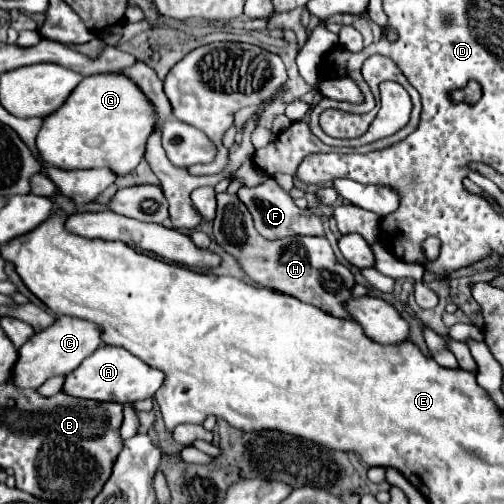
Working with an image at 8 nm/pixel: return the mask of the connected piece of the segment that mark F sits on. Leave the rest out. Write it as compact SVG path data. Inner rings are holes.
M267 178L263 184L259 184L255 188L243 186L237 192L237 196L249 208L259 234L267 240L279 240L279 238L287 238L287 236L323 236L325 234L321 218L315 216L311 210L297 208L293 198L273 178Z

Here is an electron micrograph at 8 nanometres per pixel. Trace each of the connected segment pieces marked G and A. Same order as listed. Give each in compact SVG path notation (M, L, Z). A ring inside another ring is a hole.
M119 72L93 74L79 82L75 94L67 98L61 110L45 118L37 134L41 156L57 168L111 168L115 174L127 174L143 160L149 134L161 124L155 106L137 88L133 80Z
M99 346L97 352L83 360L83 363L65 380L63 392L69 396L99 400L99 402L139 402L145 398L153 398L155 392L163 386L165 374L147 366L143 360L117 346Z

